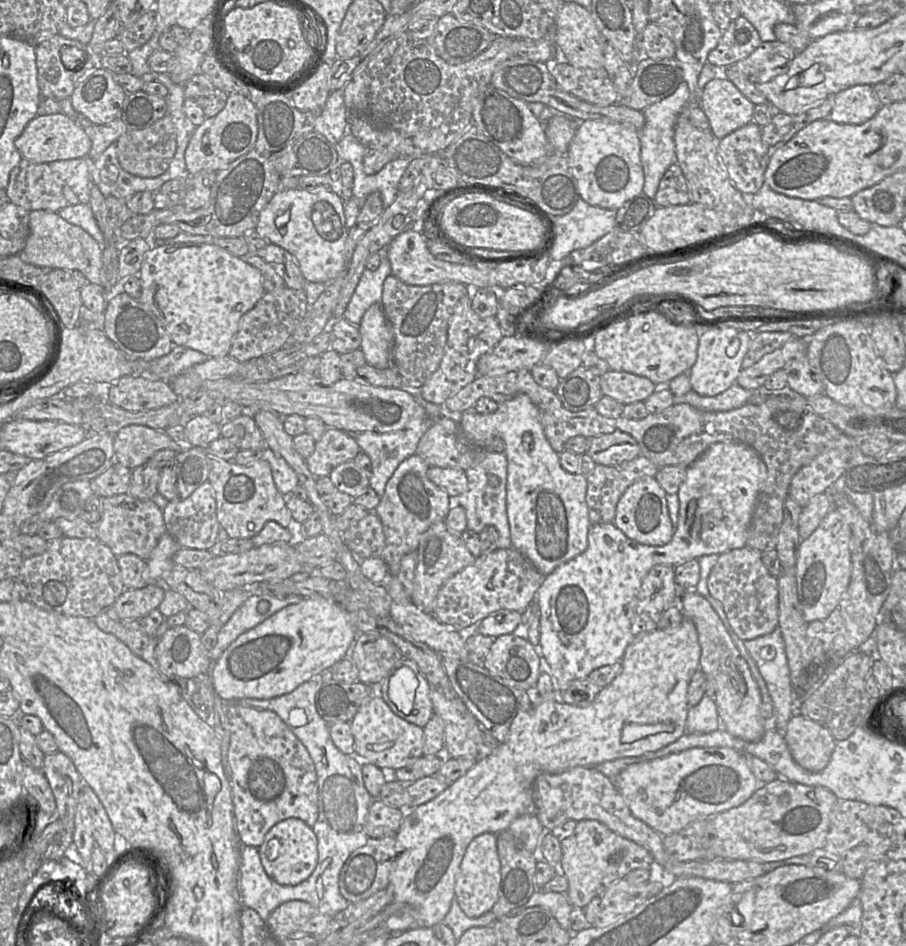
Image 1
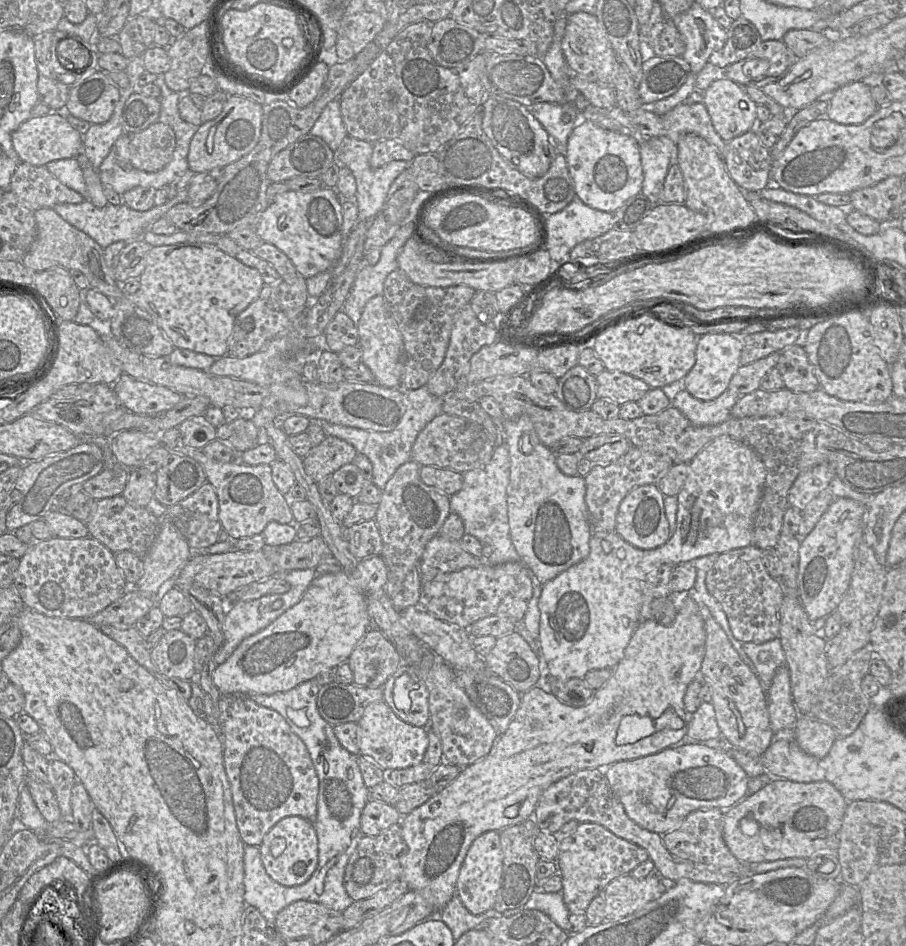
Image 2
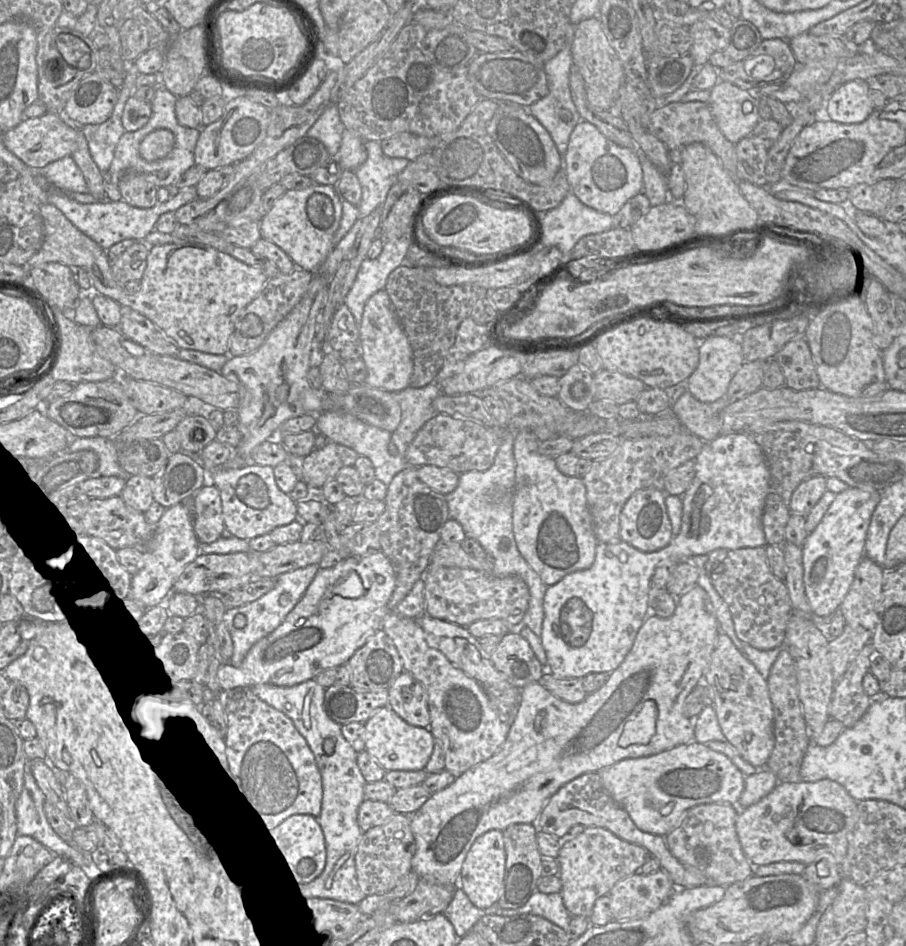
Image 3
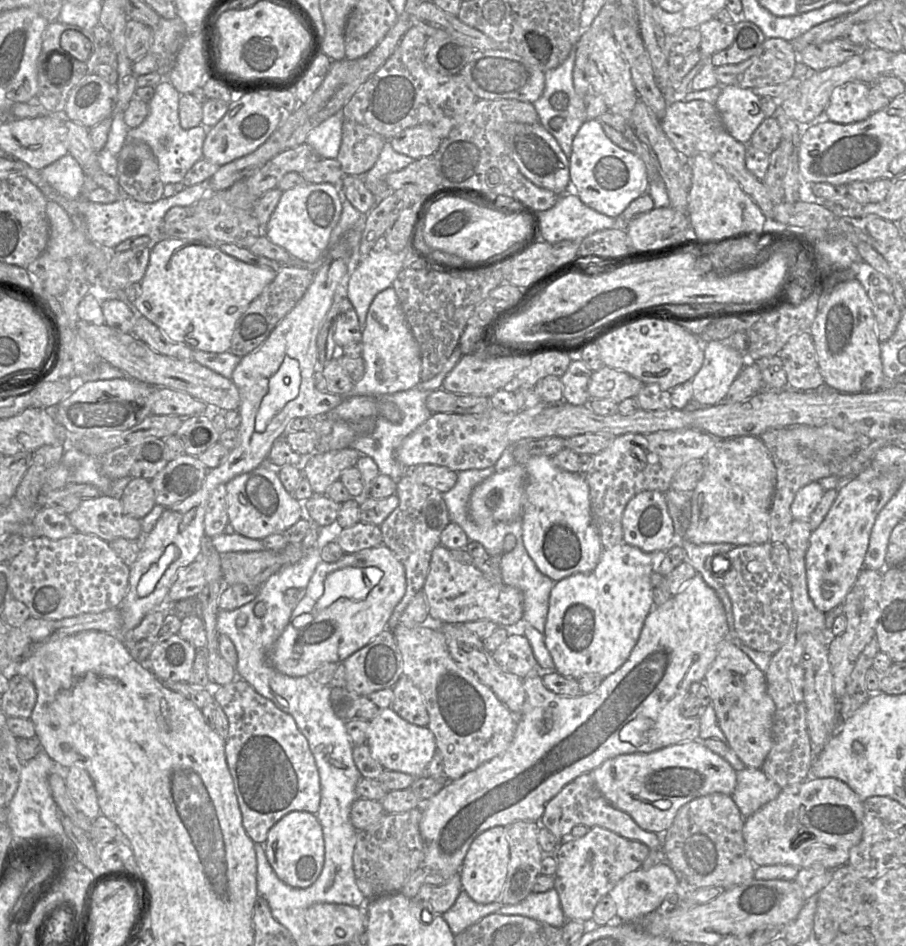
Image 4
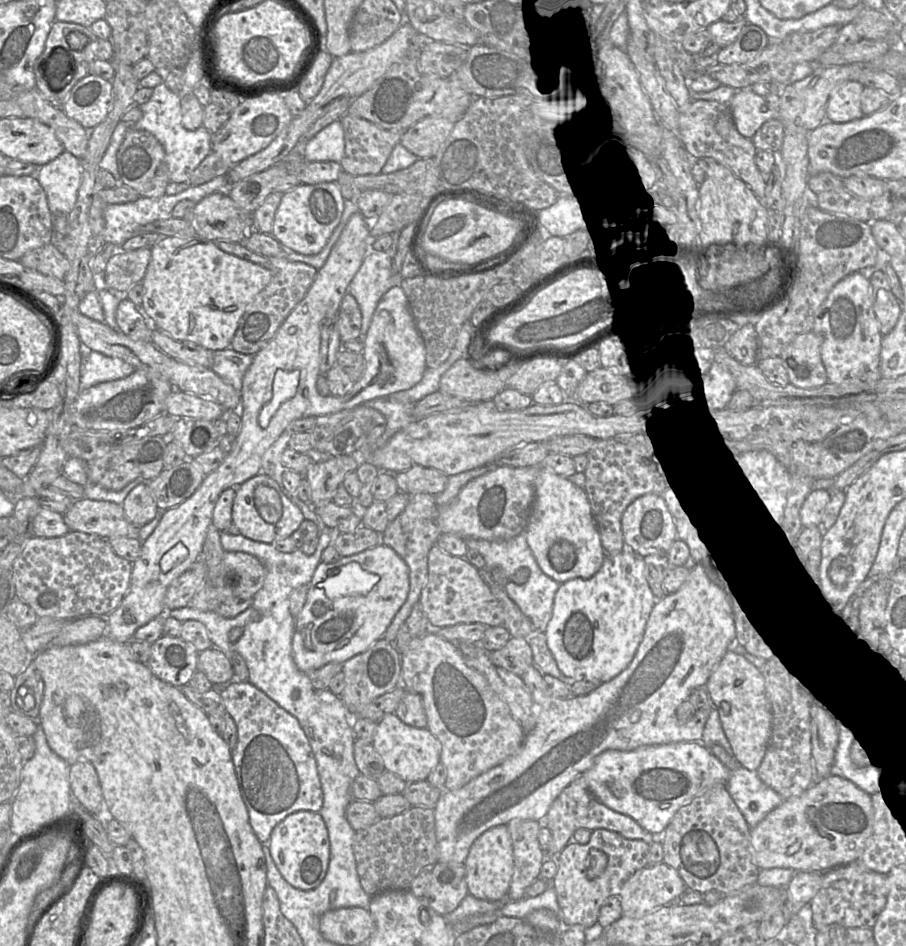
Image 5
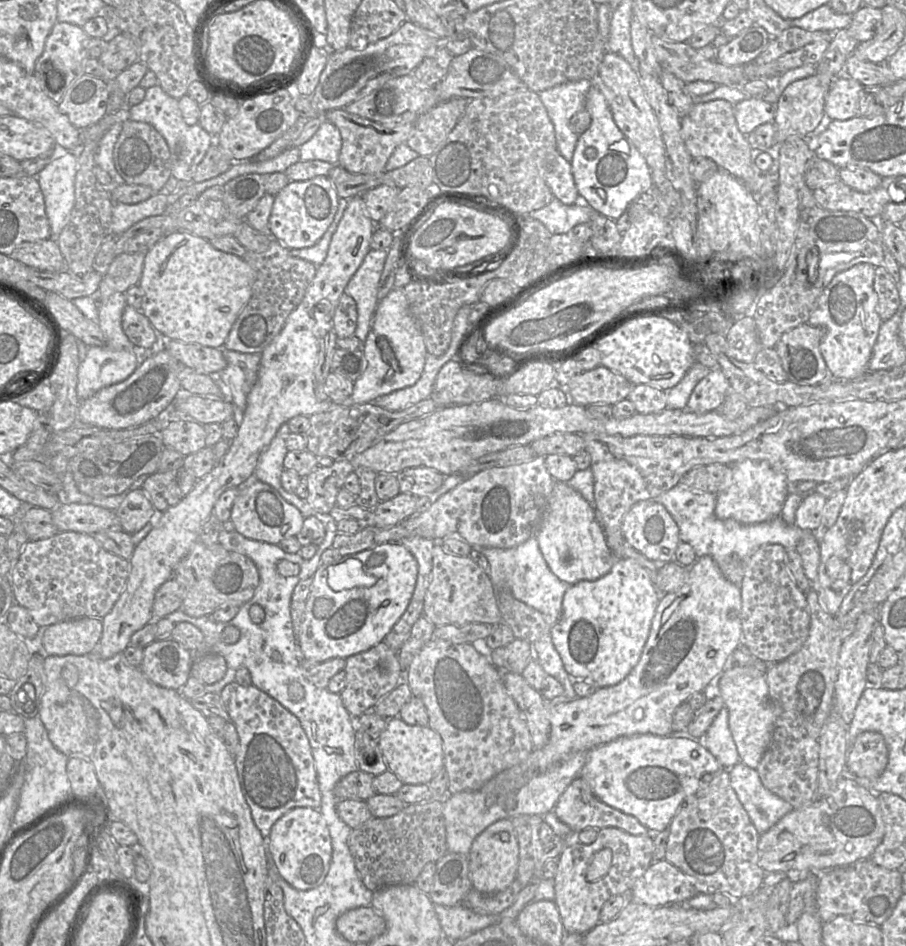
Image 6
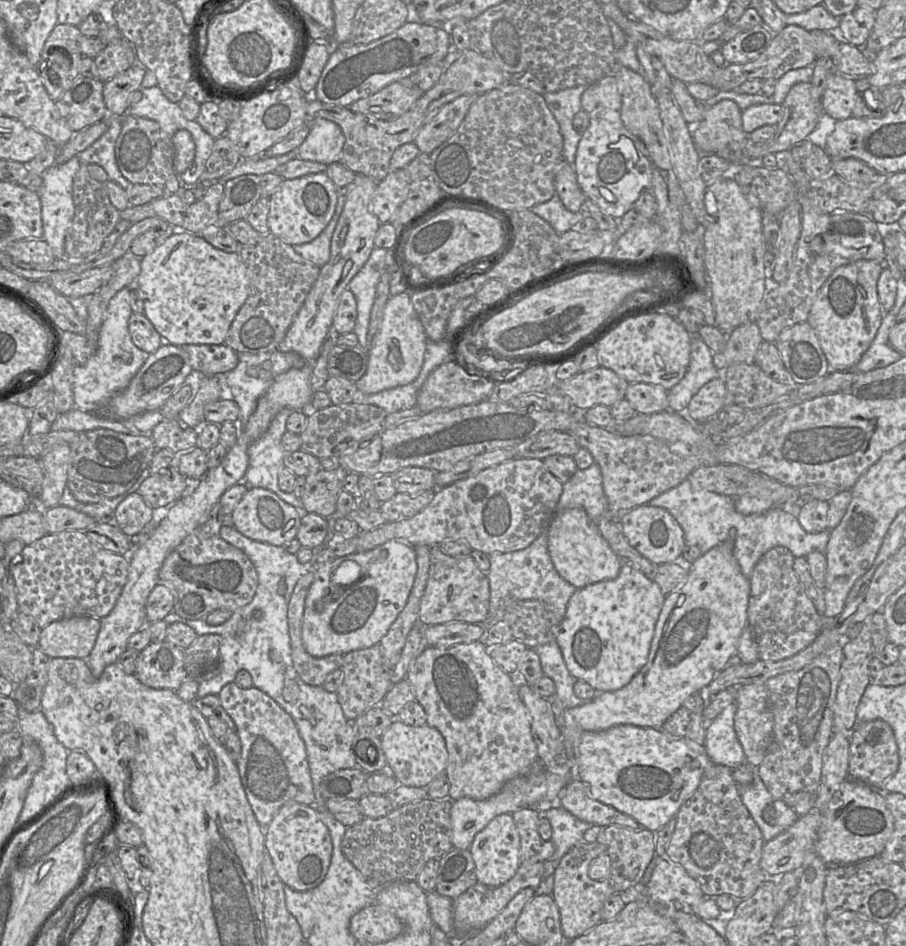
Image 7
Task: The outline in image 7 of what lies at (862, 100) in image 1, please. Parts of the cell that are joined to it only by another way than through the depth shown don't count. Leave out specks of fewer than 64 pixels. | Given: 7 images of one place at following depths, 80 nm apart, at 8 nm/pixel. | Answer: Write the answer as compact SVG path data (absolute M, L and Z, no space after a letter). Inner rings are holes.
M834 73L829 77L822 96L822 111L836 120L851 117L857 92L855 79Z

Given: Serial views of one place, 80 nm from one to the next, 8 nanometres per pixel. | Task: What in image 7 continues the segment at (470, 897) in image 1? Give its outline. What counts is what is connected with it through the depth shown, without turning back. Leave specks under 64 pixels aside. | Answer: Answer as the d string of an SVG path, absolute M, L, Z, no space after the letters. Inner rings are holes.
M504 813L493 818L478 832L470 846L476 868L477 881L497 887L509 881L520 866L520 835L513 815Z

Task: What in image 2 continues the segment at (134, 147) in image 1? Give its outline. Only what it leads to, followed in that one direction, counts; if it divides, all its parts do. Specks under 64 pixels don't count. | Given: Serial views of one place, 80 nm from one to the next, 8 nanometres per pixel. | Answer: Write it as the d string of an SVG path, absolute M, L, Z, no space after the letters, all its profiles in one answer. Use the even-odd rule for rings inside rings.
M155 122L130 137L130 163L145 172L156 172L172 159L176 138L168 125Z

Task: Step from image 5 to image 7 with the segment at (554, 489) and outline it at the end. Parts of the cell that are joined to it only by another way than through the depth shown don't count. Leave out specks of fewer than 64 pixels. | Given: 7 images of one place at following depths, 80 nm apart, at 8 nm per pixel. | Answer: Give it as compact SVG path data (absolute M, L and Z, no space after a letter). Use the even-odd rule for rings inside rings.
M569 508L556 512L546 531L548 551L555 569L563 579L577 589L618 576L622 561L584 509Z

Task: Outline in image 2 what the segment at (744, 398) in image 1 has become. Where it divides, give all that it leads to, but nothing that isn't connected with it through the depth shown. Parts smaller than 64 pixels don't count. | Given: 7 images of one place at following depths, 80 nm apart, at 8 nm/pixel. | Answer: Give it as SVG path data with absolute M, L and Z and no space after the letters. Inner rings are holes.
M726 389L716 399L702 401L683 390L678 392L671 406L679 409L695 426L712 426L730 418L731 409L740 398Z

